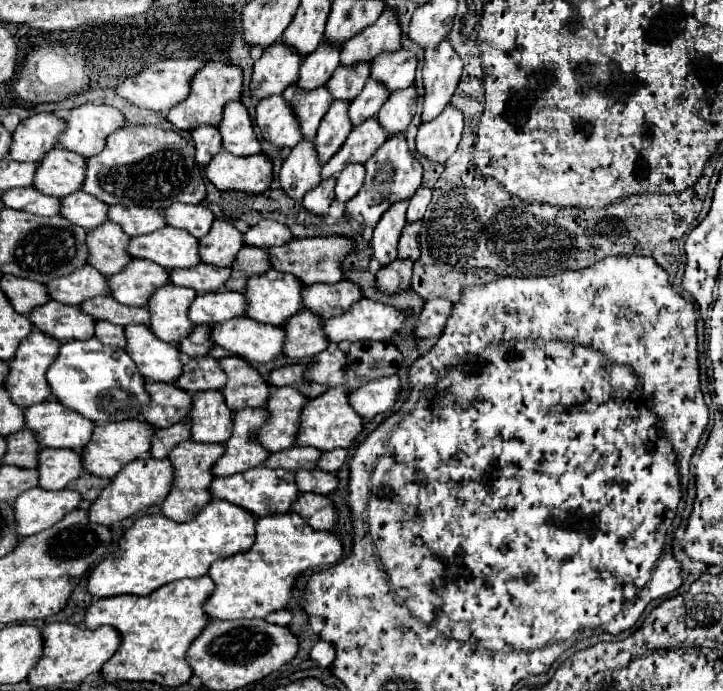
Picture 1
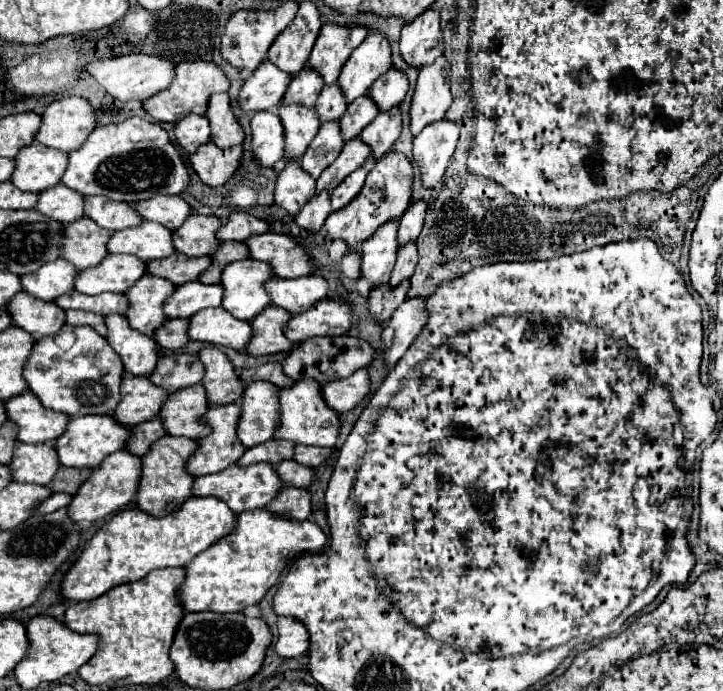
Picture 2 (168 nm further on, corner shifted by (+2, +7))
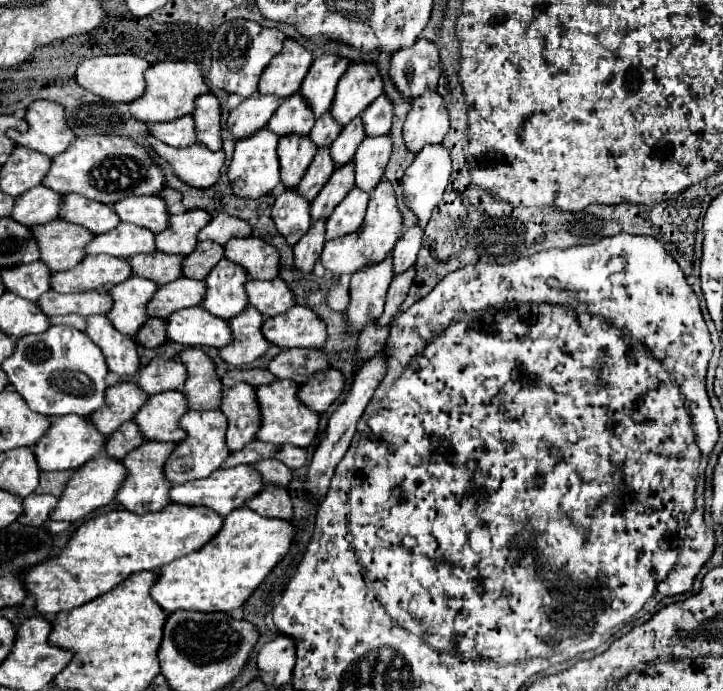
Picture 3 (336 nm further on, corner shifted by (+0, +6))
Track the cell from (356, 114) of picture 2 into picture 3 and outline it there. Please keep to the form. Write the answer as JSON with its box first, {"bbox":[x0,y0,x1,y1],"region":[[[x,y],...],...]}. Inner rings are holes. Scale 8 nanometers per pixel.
{"bbox":[330,118,366,168],"region":[[[354,118],[348,126],[344,126],[344,130],[340,132],[340,136],[334,140],[334,144],[330,148],[334,166],[340,168],[340,166],[352,162],[352,158],[364,138],[366,138],[366,134],[360,126],[360,118]]]}

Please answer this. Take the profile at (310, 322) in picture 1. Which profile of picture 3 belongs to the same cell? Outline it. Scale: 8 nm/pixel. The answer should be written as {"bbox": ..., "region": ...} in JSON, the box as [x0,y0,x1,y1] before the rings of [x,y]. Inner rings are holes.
{"bbox":[220,306,270,366],"region":[[[248,306],[248,310],[228,320],[228,326],[232,330],[232,342],[220,348],[220,358],[226,364],[246,366],[268,350],[270,344],[264,342],[264,336],[260,334],[262,320],[262,314],[254,306]]]}

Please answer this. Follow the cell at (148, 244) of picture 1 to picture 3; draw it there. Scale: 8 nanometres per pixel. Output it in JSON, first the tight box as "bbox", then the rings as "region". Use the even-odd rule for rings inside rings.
{"bbox":[84,222,154,258],"region":[[[120,222],[114,230],[96,234],[88,246],[84,248],[86,254],[110,254],[118,258],[128,258],[132,254],[154,252],[154,234],[144,230],[142,226],[132,226]]]}

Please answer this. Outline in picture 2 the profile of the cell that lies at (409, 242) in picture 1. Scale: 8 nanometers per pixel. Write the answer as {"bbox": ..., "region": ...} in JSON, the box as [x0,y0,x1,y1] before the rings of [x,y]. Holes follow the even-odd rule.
{"bbox":[390,241,418,285],"region":[[[408,241],[406,245],[398,247],[398,259],[390,277],[390,285],[398,285],[402,279],[408,279],[414,273],[414,267],[418,263],[418,249],[414,241]]]}

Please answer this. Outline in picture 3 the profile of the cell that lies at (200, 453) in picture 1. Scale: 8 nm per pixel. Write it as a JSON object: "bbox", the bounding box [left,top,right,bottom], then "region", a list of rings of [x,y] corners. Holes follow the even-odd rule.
{"bbox":[116,440,176,514],"region":[[[146,440],[138,448],[134,448],[126,458],[122,458],[122,464],[126,468],[126,480],[116,494],[116,502],[120,502],[126,510],[136,512],[136,514],[156,512],[156,510],[162,510],[162,506],[170,504],[168,502],[168,490],[172,484],[164,478],[164,462],[168,460],[174,446],[176,446],[174,442]]]}

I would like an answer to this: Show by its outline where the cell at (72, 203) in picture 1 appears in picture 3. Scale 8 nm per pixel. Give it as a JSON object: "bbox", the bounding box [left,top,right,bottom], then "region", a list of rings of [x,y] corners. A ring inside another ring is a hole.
{"bbox":[10,186,60,228],"region":[[[36,186],[16,198],[10,216],[12,220],[32,228],[56,220],[56,210],[60,210],[60,194],[52,194],[46,186]]]}

